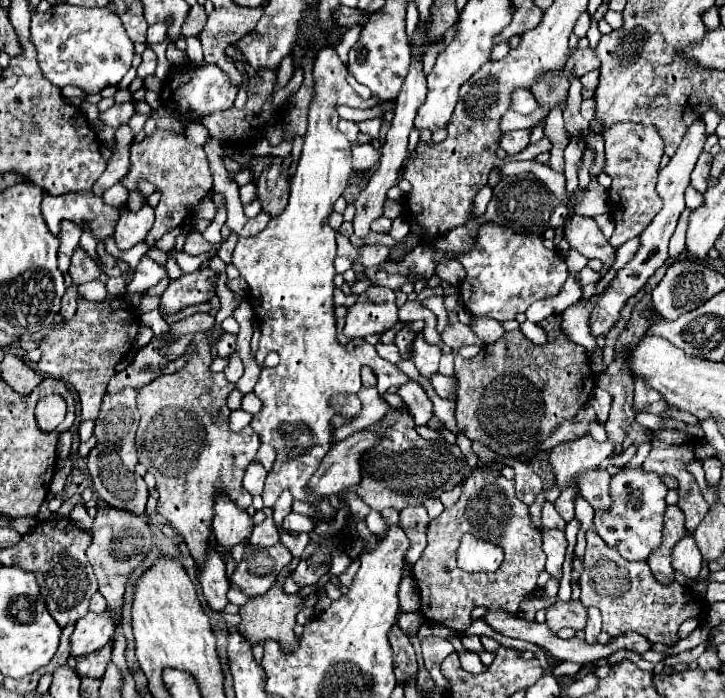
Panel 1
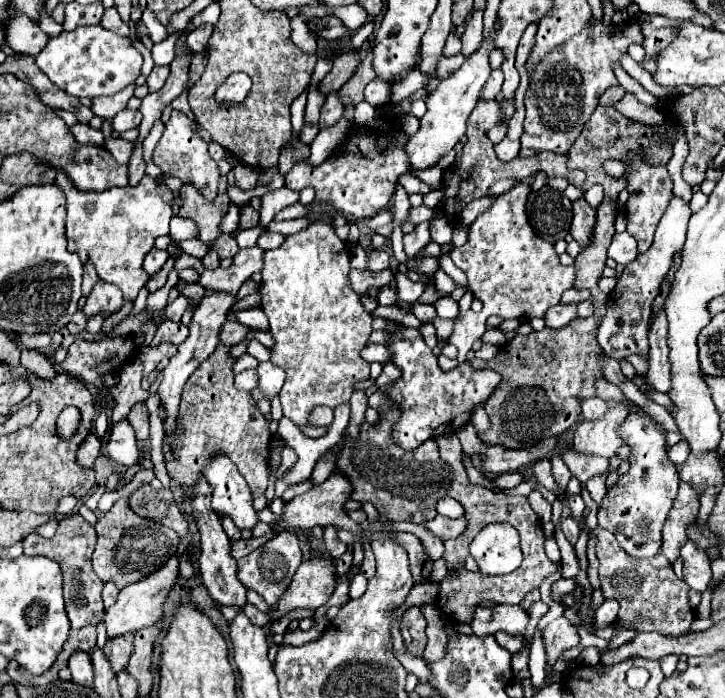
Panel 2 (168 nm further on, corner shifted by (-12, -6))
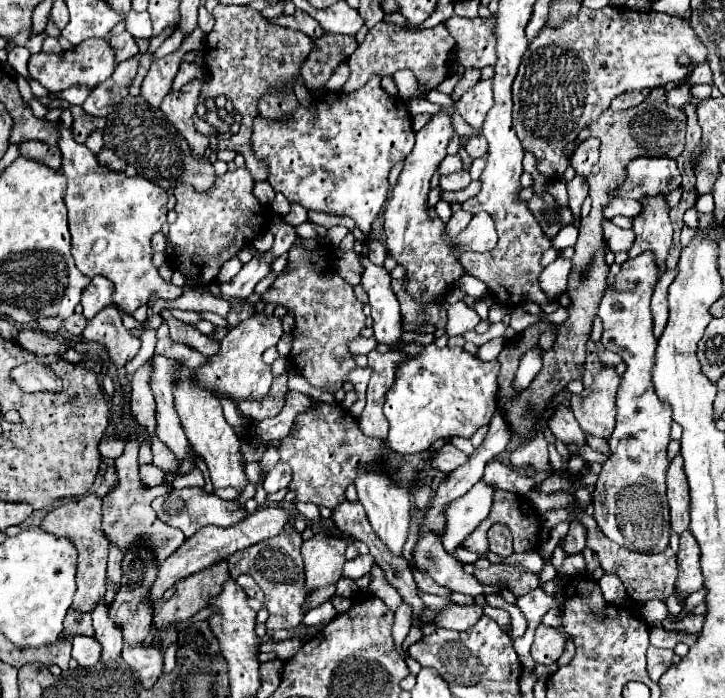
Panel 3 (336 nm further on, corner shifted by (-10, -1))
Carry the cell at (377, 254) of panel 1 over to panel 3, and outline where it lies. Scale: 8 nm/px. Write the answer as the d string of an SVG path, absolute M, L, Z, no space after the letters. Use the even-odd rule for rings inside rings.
M370 241L370 253L368 253L368 259L374 263L374 265L384 265L384 259L386 259L386 247L380 243L380 241Z

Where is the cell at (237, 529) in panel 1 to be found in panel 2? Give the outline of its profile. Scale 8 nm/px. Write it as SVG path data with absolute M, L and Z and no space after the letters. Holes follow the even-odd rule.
M216 456L204 470L204 478L212 486L212 508L216 514L228 516L240 530L252 530L260 522L252 508L246 480L226 456Z

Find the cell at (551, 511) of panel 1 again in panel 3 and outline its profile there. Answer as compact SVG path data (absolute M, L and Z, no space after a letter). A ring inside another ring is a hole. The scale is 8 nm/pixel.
M574 521L570 525L570 531L568 531L564 543L562 543L562 549L564 549L564 553L574 555L574 553L582 553L584 547L586 547L586 527Z

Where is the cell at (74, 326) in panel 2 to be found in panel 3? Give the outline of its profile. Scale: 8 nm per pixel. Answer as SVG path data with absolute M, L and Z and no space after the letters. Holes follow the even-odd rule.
M72 315L72 317L68 317L66 321L64 321L64 327L66 327L66 331L70 333L70 335L82 335L82 327L86 327L86 319L84 319L84 315Z

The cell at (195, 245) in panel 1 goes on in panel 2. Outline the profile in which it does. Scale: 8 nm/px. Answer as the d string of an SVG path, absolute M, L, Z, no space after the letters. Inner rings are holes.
M182 186L180 198L182 198L182 208L178 214L196 220L200 228L200 240L208 248L206 256L202 258L202 264L210 270L220 268L220 258L218 258L218 252L214 250L214 242L222 236L220 222L228 214L230 198L216 196L214 200L204 200L202 194L194 186Z

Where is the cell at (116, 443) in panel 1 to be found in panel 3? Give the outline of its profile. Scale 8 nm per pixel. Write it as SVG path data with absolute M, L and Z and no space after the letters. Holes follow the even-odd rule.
M198 487L190 489L174 489L174 501L152 501L152 509L158 513L158 519L162 519L166 525L180 529L186 537L192 537L198 529L206 525L218 525L218 527L230 527L230 523L238 523L244 517L248 517L248 511L238 505L238 501L222 501L214 493L208 493Z

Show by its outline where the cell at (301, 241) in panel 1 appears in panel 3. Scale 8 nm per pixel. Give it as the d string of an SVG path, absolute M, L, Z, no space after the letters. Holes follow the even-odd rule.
M298 239L290 249L288 265L292 267L292 271L280 275L274 283L274 289L266 291L262 299L292 309L296 317L296 325L292 329L294 345L290 353L290 357L294 357L294 367L300 375L306 377L310 385L334 393L342 387L348 371L356 367L346 343L360 335L366 317L362 313L362 303L354 295L352 285L340 279L340 275L336 275L334 271L330 275L322 275L322 271L328 269L326 255L332 253L330 247L320 245L318 251L310 253L302 249L300 243L302 239Z

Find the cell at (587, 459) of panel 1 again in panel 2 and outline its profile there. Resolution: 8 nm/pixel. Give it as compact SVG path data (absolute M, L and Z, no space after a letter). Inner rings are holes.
M608 402L610 412L602 416L600 420L588 422L582 420L576 426L574 432L574 452L590 454L590 456L604 456L612 458L616 456L618 448L624 446L624 440L620 440L620 424L624 422L624 402Z

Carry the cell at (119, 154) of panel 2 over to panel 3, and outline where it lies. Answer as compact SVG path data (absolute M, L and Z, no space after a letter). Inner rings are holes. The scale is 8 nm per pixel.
M70 107L72 115L74 115L74 139L78 139L80 143L84 143L92 131L96 129L104 129L106 125L106 119L104 117L92 117L92 115L86 115L80 107Z

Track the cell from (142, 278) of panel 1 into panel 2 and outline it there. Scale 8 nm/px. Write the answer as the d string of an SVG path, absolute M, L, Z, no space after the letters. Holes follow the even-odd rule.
M152 248L152 250L146 254L146 258L144 258L144 270L146 270L146 274L148 274L148 276L158 274L158 272L162 270L166 258L168 258L168 252L166 252L166 250L154 250L154 248Z

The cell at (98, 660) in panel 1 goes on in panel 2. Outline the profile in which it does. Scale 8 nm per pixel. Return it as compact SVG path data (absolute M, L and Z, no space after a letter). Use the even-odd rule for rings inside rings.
M124 634L124 636L108 640L106 646L102 648L104 656L108 656L108 662L112 664L112 670L116 674L128 664L128 658L132 654L132 640L134 640L134 634Z

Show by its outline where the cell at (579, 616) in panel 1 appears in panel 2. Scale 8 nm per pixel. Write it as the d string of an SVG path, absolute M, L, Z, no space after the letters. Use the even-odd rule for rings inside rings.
M560 616L544 630L544 644L546 644L546 656L548 656L546 662L552 666L566 648L578 646L578 642L580 642L578 630L568 622L568 618Z

